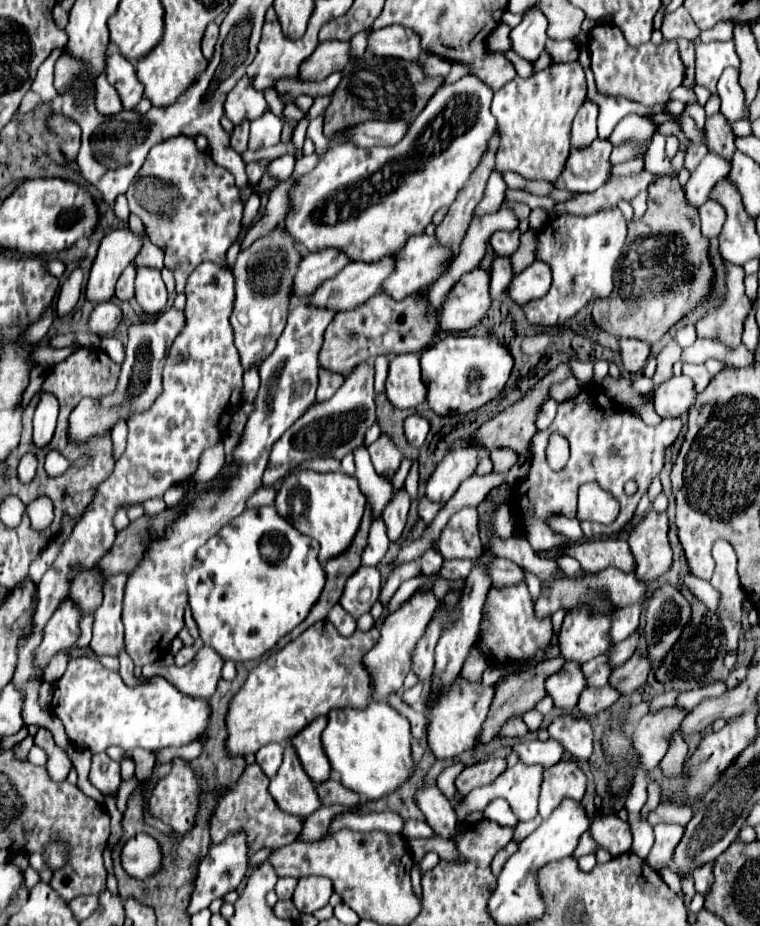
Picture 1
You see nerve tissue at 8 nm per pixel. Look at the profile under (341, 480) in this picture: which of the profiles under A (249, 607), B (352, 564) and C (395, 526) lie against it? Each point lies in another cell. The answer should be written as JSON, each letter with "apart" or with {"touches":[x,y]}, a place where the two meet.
{"A":{"touches":[300,532]},"B":{"touches":[353,538]},"C":"apart"}

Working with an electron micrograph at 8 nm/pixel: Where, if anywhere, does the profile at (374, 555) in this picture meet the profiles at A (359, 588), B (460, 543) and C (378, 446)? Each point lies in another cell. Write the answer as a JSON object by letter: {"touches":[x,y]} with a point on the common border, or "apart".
{"A":{"touches":[369,565]},"B":"apart","C":"apart"}

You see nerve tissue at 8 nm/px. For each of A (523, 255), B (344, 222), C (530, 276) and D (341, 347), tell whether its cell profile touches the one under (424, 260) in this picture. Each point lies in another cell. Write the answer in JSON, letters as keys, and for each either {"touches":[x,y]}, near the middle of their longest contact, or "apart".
{"A":"apart","B":{"touches":[406,241]},"C":"apart","D":{"touches":[395,298]}}

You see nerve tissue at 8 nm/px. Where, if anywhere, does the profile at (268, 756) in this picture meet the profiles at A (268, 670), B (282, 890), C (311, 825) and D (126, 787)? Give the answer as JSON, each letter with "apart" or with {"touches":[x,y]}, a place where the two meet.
{"A":{"touches":[268,743]},"B":"apart","C":"apart","D":"apart"}

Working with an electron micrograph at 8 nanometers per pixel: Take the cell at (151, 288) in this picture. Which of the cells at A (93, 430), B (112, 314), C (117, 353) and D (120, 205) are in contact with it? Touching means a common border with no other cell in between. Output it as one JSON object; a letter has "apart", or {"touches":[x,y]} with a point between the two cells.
{"A":{"touches":[155,314]},"B":"apart","C":"apart","D":"apart"}

